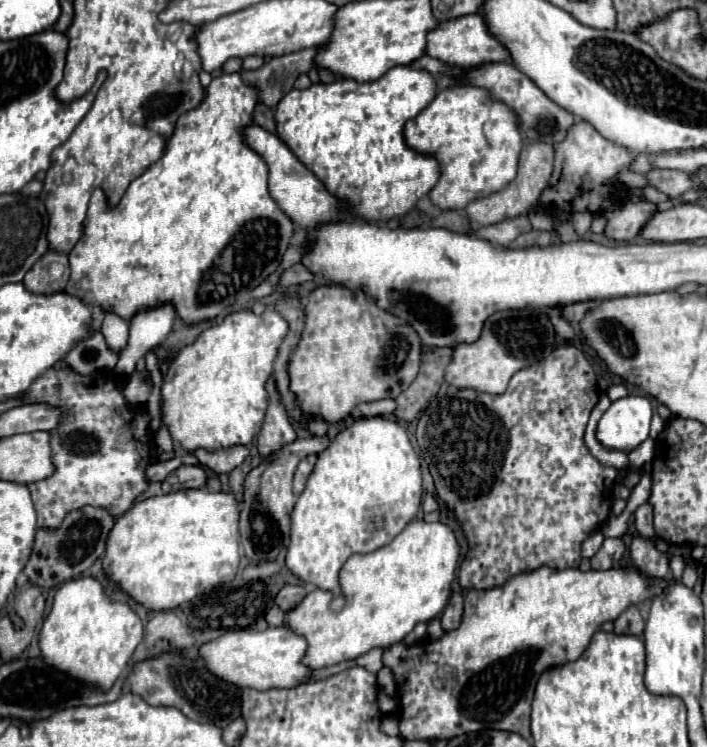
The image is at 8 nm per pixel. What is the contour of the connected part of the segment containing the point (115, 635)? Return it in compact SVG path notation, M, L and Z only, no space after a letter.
M85 576L63 582L57 588L53 608L39 634L39 648L47 664L101 690L109 690L141 640L143 622L139 614L129 604L113 602L97 578Z

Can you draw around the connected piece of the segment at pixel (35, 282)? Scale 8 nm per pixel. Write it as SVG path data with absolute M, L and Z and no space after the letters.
M49 250L25 276L23 284L35 294L51 294L65 288L69 280L69 258L67 254Z

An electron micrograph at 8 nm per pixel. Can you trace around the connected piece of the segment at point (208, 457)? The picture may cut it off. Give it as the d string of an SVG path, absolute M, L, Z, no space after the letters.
M237 444L237 446L229 446L229 448L219 448L213 452L199 448L199 450L193 450L191 454L197 456L197 460L205 468L209 468L217 474L231 474L231 470L241 466L241 462L249 456L249 446Z

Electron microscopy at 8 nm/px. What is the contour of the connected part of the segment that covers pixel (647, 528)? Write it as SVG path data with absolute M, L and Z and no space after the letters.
M645 502L645 504L641 504L637 508L637 512L635 512L635 526L637 526L637 530L639 530L641 536L645 536L645 538L653 538L655 536L651 502Z

